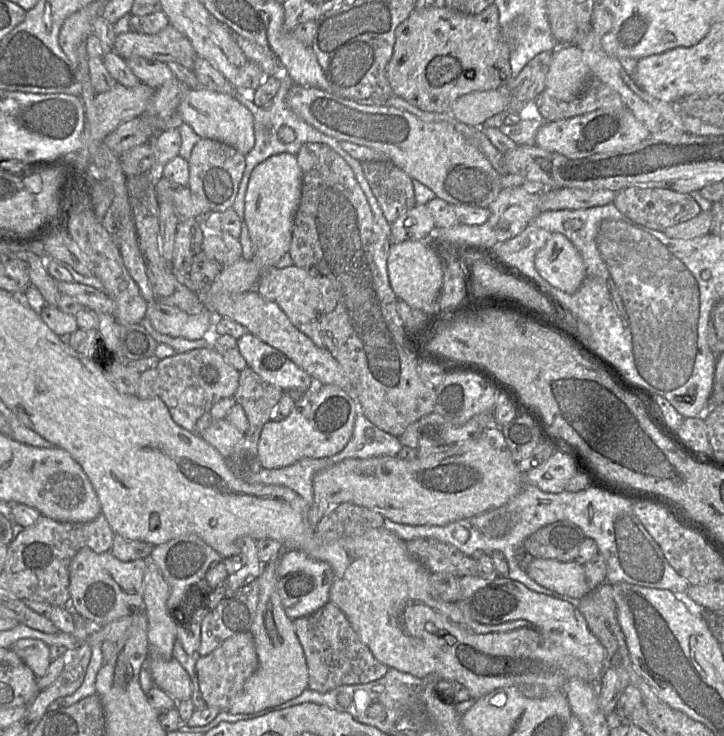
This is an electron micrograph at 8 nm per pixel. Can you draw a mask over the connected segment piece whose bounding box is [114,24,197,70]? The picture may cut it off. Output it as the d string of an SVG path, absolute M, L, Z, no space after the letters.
M173 25L156 34L132 30L116 36L114 50L123 59L144 57L162 62L176 62L193 70L197 57L190 40Z

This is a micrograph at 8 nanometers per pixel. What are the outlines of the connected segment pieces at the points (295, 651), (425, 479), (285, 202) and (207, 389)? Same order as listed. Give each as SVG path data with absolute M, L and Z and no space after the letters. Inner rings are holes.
M280 555L264 564L260 577L257 579L259 584L259 599L254 621L250 627L256 652L258 656L258 669L246 681L242 691L231 701L227 711L231 714L252 714L261 710L281 705L297 696L308 688L308 669L302 646L298 640L291 620L285 613L279 593L277 568Z
M492 427L477 438L457 443L445 451L427 457L412 460L396 456L346 459L325 468L313 478L314 497L307 507L306 520L314 528L330 509L341 503L350 503L366 507L398 524L445 526L506 505L521 492L524 485L525 474L518 469L501 428Z
M273 155L253 169L245 195L244 219L254 245L252 260L260 269L260 275L263 270L276 266L288 253L301 194L302 173L296 155Z
M197 348L162 359L156 367L140 373L136 395L140 399L159 397L176 424L194 431L197 420L216 402L234 396L239 378L240 372L228 364L215 348Z

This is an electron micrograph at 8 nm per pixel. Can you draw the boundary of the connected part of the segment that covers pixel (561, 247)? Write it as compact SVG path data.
M552 233L535 256L539 275L551 286L575 293L585 278L583 258L573 243L561 233Z

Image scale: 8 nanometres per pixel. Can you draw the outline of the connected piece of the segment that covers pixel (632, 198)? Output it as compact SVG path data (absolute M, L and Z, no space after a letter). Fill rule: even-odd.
M627 187L617 192L613 204L633 221L659 231L692 219L702 211L695 198L689 193L667 188Z

